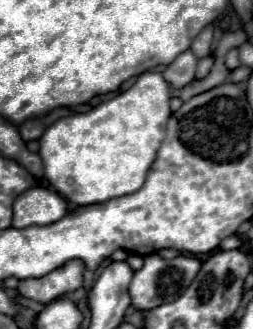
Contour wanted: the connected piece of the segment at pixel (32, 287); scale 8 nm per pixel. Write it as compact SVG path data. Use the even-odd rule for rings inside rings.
M65 262L65 266L59 266L57 270L41 276L41 278L21 280L17 290L21 296L25 296L29 300L49 304L57 296L81 288L83 274L85 274L85 266L81 266L81 262Z

